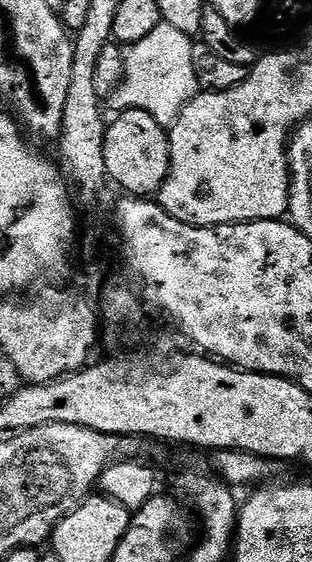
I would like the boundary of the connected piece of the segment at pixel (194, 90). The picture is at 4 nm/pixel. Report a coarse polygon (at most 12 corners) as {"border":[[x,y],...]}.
{"border":[[161,23],[124,52],[118,112],[167,129],[199,94],[194,40]]}

